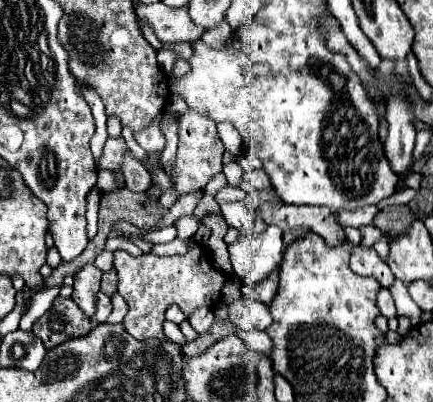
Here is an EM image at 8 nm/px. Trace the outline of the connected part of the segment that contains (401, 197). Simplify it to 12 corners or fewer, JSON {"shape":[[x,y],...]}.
{"shape":[[411,188],[395,192],[381,200],[379,210],[389,205],[407,204],[417,191]]}

